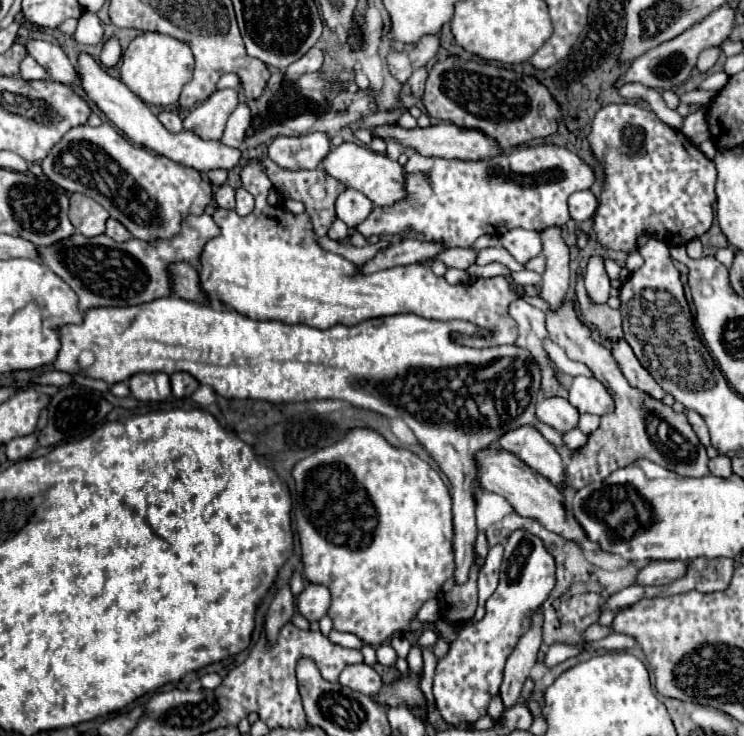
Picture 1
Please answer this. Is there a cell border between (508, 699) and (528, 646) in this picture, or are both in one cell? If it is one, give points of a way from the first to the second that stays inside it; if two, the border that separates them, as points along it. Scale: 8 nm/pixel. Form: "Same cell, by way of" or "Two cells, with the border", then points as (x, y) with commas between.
Same cell, by way of (509, 699)

